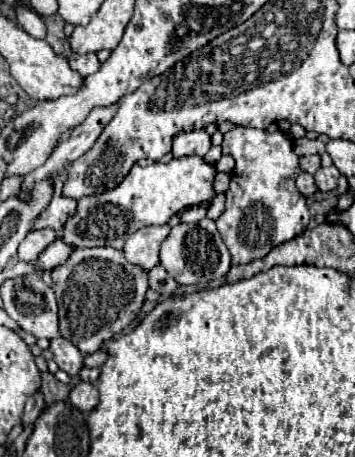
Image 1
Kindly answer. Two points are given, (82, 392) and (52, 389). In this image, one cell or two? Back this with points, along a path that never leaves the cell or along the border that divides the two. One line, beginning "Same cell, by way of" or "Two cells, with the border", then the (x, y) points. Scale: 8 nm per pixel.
Two cells, with the border (68, 400), (70, 397), (70, 392), (72, 392), (72, 388), (74, 388), (74, 386), (76, 386), (76, 384), (78, 384), (78, 382), (81, 381)

